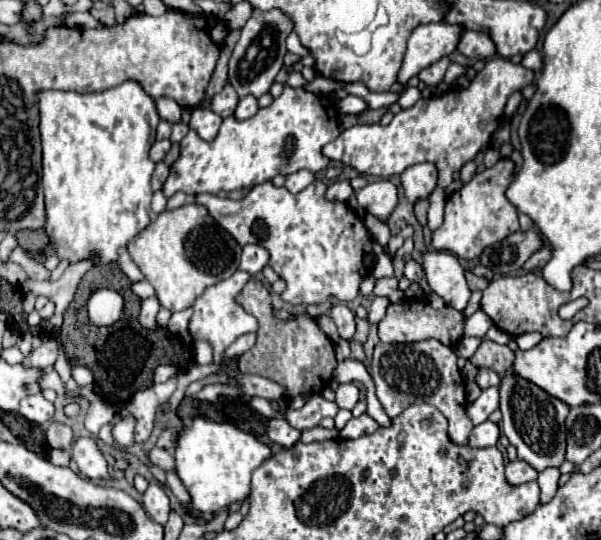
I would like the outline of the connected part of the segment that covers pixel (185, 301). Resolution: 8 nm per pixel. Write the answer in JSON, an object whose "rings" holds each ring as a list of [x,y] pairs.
{"rings":[[[199,203],[159,213],[155,221],[131,239],[127,251],[145,279],[153,285],[161,307],[169,311],[191,307],[205,287],[231,277],[237,271],[241,255],[239,243],[221,225],[217,225],[207,207]]]}

